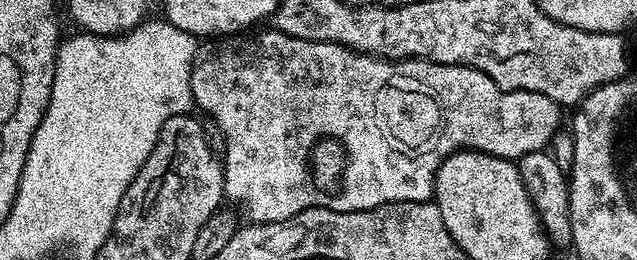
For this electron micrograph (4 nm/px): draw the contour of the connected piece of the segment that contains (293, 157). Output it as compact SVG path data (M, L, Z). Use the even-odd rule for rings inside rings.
M276 29L268 30L269 31L258 30L256 33L223 35L202 42L200 46L198 46L197 55L193 58L193 68L191 69L191 93L193 94L194 104L196 104L198 108L202 107L202 109L205 110L204 114L217 122L219 129L223 129L223 137L225 138L225 150L223 152L223 170L225 173L224 198L228 200L228 202L230 199L231 202L238 203L249 223L281 223L287 217L291 217L303 209L311 209L312 207L326 207L327 209L335 209L336 211L370 211L371 209L382 207L388 203L428 203L433 198L433 186L435 185L435 177L437 176L439 165L443 165L443 161L447 157L454 155L457 151L482 151L488 155L516 161L522 159L527 153L546 150L546 148L550 146L548 143L556 137L557 130L561 127L562 104L555 102L551 97L547 97L538 91L505 91L499 85L495 85L495 81L491 81L491 77L487 77L487 73L483 73L474 67L443 65L442 63L432 63L426 59L380 59L378 55L364 55L363 53L353 50L352 47L344 47L338 43L307 41L299 37L291 37L287 33Z

